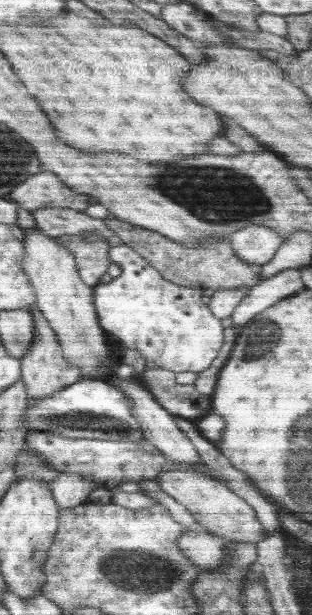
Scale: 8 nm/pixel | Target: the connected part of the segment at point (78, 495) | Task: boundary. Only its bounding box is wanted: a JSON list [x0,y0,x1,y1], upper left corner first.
[49,473,100,509]

